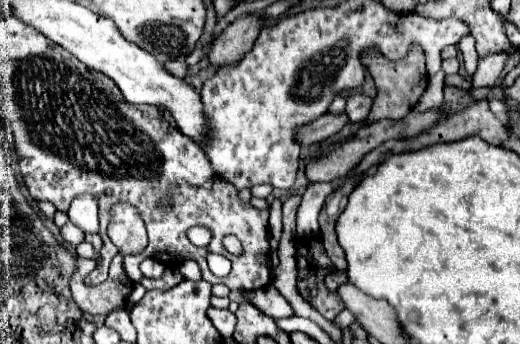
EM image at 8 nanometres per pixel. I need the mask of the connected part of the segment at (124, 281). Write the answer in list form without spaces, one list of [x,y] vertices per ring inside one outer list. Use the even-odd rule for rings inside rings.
[[[76,256],[76,270],[70,278],[70,292],[82,312],[88,312],[92,316],[108,316],[110,312],[126,306],[126,300],[132,290],[132,280],[122,268],[122,256],[116,256],[110,264],[110,276],[106,278],[106,282],[98,286],[86,286],[84,276],[90,274],[95,267],[94,258],[86,260]]]

